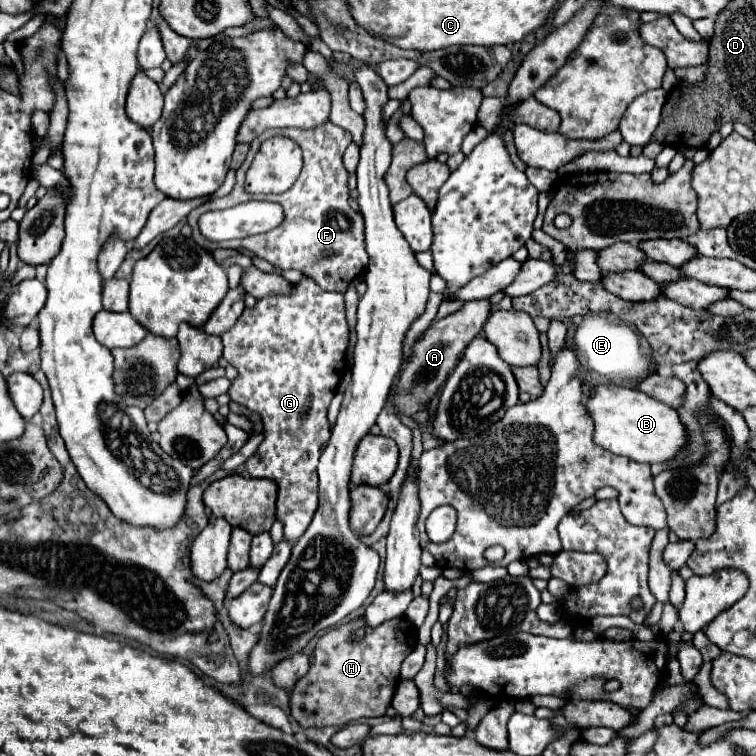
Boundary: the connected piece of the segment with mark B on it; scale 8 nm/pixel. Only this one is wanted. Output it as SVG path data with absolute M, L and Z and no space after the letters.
M614 384L598 386L588 398L586 408L594 418L594 442L618 456L626 456L640 464L664 464L684 456L688 434L678 412L640 390Z

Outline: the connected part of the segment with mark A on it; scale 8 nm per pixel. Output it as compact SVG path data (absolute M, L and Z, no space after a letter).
M488 298L464 302L464 306L458 312L454 312L454 314L450 314L450 316L434 322L422 334L422 338L414 346L412 360L398 374L398 380L396 380L396 394L394 394L392 400L394 400L394 406L396 406L398 414L412 416L422 404L426 404L430 398L434 398L438 394L438 390L446 382L448 374L456 368L458 356L480 334L484 322L488 320L490 310L492 310L492 304L490 304Z

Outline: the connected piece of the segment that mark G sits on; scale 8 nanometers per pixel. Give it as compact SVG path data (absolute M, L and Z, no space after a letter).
M308 276L294 284L290 296L262 298L254 308L246 308L236 324L222 336L224 358L238 370L238 378L228 390L230 400L258 412L264 422L266 438L258 452L246 460L246 470L252 478L272 478L278 484L276 516L284 522L284 538L290 542L296 542L296 538L304 534L316 512L316 466L320 462L320 450L324 450L324 442L328 442L328 434L332 434L326 410L346 366L348 336L350 328L346 322L344 294L320 290Z

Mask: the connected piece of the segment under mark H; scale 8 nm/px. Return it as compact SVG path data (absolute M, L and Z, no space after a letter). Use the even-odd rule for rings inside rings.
M356 618L328 630L314 648L308 674L296 682L290 694L292 718L302 728L320 728L344 726L362 716L384 716L400 680L400 666L416 646L416 632L416 626L406 618L392 618L376 628L370 628L364 618ZM354 628L366 628L366 638L358 644L350 644L348 640L350 630Z

